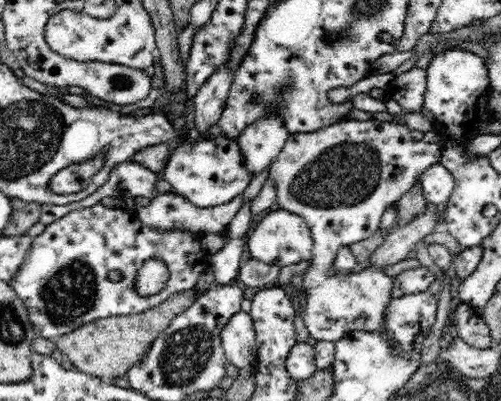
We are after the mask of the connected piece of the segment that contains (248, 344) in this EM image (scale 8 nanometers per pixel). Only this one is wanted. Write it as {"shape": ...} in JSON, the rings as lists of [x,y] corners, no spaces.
{"shape":[[[238,311],[220,334],[221,344],[228,361],[243,369],[255,361],[256,332],[249,313]]]}

